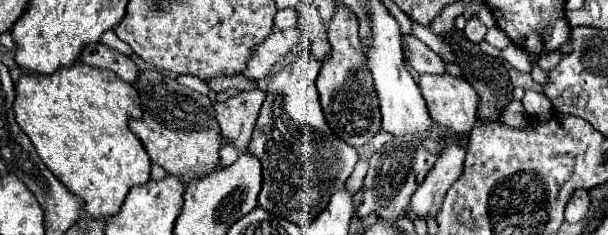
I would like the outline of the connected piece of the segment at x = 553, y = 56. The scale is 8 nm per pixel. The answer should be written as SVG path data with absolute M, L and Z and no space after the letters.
M560 51L550 52L548 54L541 54L538 58L538 65L542 70L549 72L553 70L560 62L562 54Z

